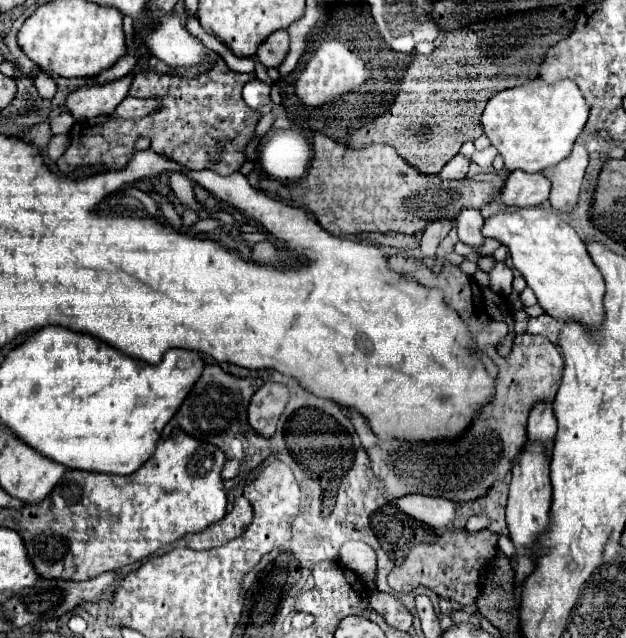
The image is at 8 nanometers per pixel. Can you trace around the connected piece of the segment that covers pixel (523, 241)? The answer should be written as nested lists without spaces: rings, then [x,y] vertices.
[[[542,208],[498,212],[484,220],[482,236],[496,238],[508,248],[514,268],[534,290],[544,312],[558,320],[564,320],[564,316],[588,320],[588,324],[596,324],[596,320],[600,320],[600,312],[604,308],[604,280],[600,270],[592,264],[592,258],[588,256],[586,246],[576,230],[558,214]]]

